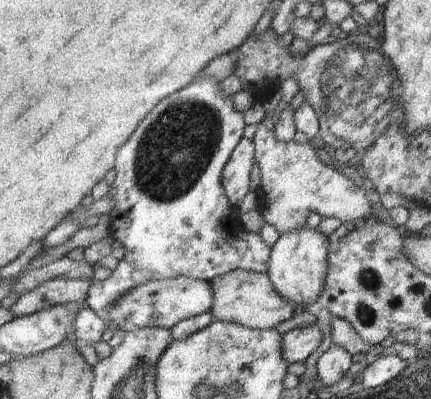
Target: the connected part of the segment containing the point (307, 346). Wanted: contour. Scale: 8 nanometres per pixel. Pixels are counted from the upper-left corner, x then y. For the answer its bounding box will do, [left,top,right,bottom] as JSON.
[283,320,323,364]

